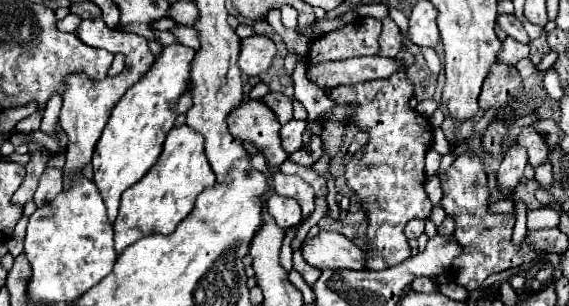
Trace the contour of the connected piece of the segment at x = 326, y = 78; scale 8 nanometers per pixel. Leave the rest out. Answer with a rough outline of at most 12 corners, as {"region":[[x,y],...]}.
{"region":[[386,57],[322,61],[306,69],[322,89],[384,79],[404,63]]}

